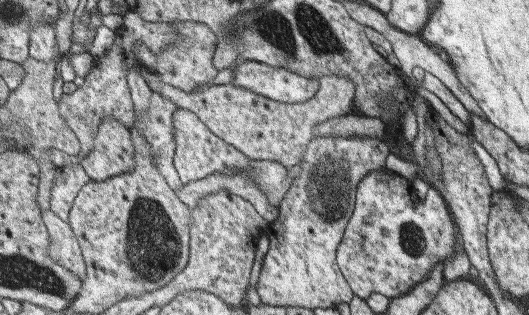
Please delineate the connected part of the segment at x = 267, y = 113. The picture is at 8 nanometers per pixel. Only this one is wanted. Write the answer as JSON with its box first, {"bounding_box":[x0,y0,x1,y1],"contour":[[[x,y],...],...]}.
{"bounding_box":[148,73,355,168],"contour":[[[153,73],[150,77],[148,84],[151,90],[171,99],[180,109],[192,110],[219,138],[238,148],[249,159],[279,162],[287,168],[303,162],[308,145],[319,137],[316,126],[327,119],[352,112],[355,95],[355,84],[344,76],[323,76],[317,96],[296,104],[276,102],[231,83],[190,93],[171,83],[163,83]]]}

